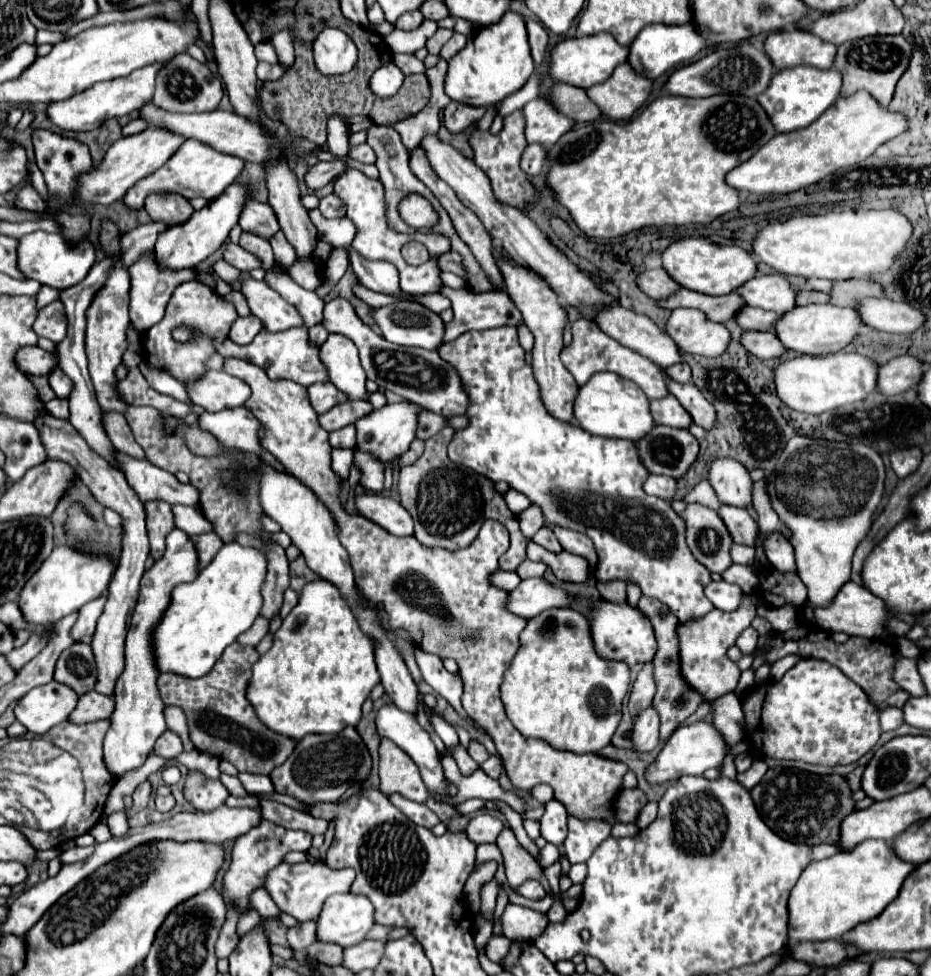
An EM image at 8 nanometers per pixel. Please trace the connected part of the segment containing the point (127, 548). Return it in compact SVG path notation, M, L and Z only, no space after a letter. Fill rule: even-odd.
M46 413L46 421L42 421L42 425L36 425L36 427L40 431L48 457L70 463L78 471L82 483L90 489L94 499L98 503L102 503L104 507L116 511L122 517L122 553L118 557L118 569L116 569L114 579L108 589L108 603L104 607L102 617L98 619L98 627L96 627L96 633L92 635L92 643L90 643L94 661L96 661L96 669L98 669L98 677L96 677L98 681L94 685L94 691L98 691L106 697L114 697L114 685L124 671L124 639L126 639L126 631L130 625L132 609L136 605L140 579L144 575L144 561L148 557L148 547L150 547L148 537L146 537L146 527L144 527L142 501L138 499L134 489L130 489L130 485L126 485L126 479L122 477L122 473L118 469L114 469L96 451L92 451L88 447L88 443L76 433L76 429L68 421L58 421L56 417L50 417Z

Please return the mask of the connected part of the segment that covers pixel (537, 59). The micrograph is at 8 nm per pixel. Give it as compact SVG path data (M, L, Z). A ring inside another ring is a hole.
M528 19L526 27L528 27L528 41L530 41L534 65L540 67L544 61L544 55L546 55L546 47L548 47L548 33L542 27L542 23L536 19Z

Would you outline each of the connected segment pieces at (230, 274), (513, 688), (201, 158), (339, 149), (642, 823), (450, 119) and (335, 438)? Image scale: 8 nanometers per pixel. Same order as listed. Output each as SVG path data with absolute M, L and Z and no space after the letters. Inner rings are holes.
M222 259L216 261L216 263L212 265L212 269L214 269L214 273L218 273L218 277L220 277L222 281L226 281L226 283L236 281L238 275L240 275L238 269L234 269L230 263L226 263L226 261L222 261Z
M558 607L528 619L528 625L520 633L520 649L510 661L510 667L504 671L500 699L504 703L508 719L524 737L542 739L558 751L596 753L602 747L610 745L610 739L620 723L620 707L622 699L628 693L628 685L630 685L628 665L600 659L594 653L594 645L588 633L588 619L574 609ZM548 621L552 623L550 631L546 631Z
M188 139L180 149L178 153L174 153L174 157L170 157L170 161L166 165L162 165L156 173L140 179L124 197L124 205L130 207L130 209L142 209L144 207L144 199L150 195L150 193L178 193L186 199L190 197L198 197L198 195L204 195L204 199L212 201L214 197L222 195L224 189L236 181L236 177L240 175L244 163L242 159L238 157L232 157L232 155L226 155L226 153L220 153L220 151L214 151L214 147L202 143L202 141L196 141L196 139Z
M330 115L328 119L328 147L334 155L346 155L348 153L348 127L346 119L342 115Z
M648 803L644 809L642 809L642 813L640 813L640 817L638 817L638 827L640 829L646 829L654 819L656 819L656 815L658 815L658 803Z
M452 101L444 109L444 123L452 133L458 133L474 125L484 113L486 113L486 107L472 107L472 105L462 105L458 101Z
M354 427L338 429L330 433L330 445L332 447L342 447L342 449L354 449Z

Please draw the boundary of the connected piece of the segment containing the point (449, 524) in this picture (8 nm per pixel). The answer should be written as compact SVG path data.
M444 427L426 441L424 455L416 463L400 469L400 503L404 509L408 509L408 513L414 519L414 537L426 547L442 547L456 551L468 547L474 541L474 537L480 531L480 525L486 519L500 521L510 531L510 551L502 555L502 569L514 571L526 559L528 539L522 535L518 527L516 515L512 515L506 509L502 495L494 491L494 483L470 469L454 465L448 459L446 447L452 435L454 429Z

